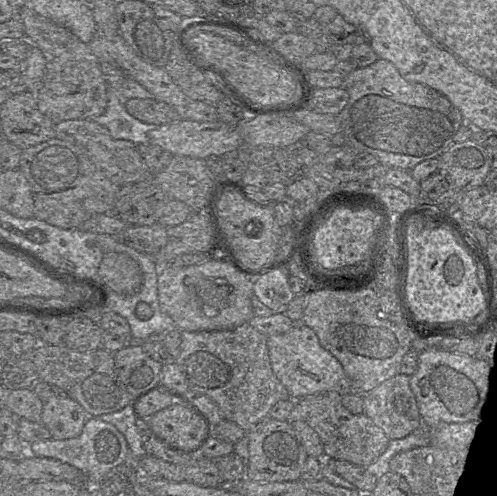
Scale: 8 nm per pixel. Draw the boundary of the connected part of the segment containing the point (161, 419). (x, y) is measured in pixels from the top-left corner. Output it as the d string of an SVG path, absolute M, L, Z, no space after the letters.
M170 405L159 410L149 424L167 441L185 449L196 447L206 431L204 421L182 405Z

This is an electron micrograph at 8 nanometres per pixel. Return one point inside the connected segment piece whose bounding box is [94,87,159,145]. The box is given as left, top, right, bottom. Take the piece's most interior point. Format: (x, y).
(121, 125)

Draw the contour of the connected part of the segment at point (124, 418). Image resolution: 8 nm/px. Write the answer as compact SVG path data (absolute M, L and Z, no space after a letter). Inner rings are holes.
M127 405L117 412L104 414L98 418L114 425L123 434L132 459L140 460L146 455L143 437L136 425L136 416L132 405Z

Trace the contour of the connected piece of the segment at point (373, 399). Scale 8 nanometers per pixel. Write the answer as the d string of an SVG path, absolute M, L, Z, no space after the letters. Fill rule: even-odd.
M396 374L385 380L368 393L359 394L363 397L364 414L380 427L388 439L404 438L415 430L421 429L423 421L418 409L415 394L410 386L410 376Z

